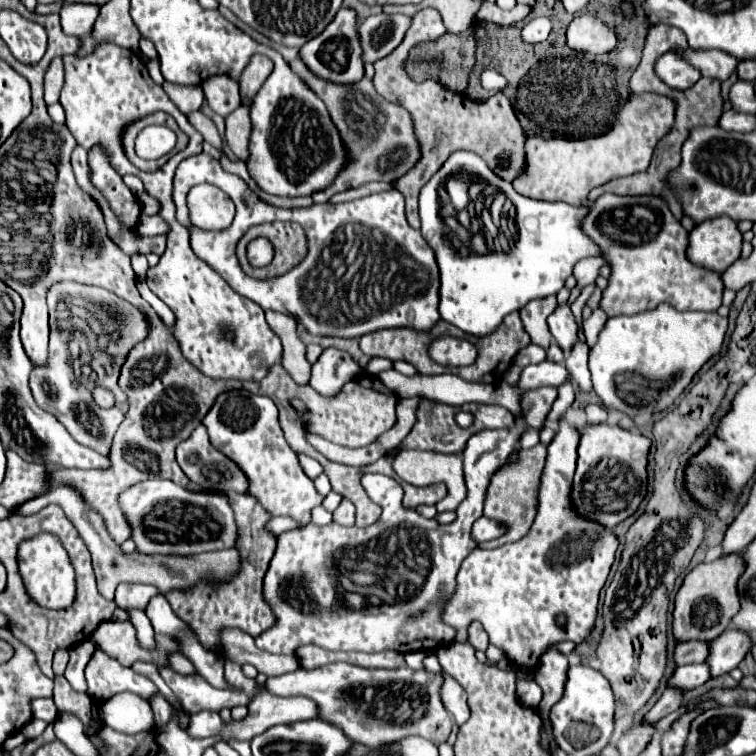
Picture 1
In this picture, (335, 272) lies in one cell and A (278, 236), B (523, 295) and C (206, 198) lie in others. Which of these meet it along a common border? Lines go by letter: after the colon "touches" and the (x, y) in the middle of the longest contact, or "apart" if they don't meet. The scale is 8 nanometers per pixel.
A: touches (279, 274)
B: touches (438, 270)
C: touches (219, 189)

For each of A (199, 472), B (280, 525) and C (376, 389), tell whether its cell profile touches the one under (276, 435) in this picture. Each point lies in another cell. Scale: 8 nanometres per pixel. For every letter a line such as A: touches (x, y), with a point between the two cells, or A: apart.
A: touches (226, 456)
B: touches (287, 516)
C: touches (286, 440)

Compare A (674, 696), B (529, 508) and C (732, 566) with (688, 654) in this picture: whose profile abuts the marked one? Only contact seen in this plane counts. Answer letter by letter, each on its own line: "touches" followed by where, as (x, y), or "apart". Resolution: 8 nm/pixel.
A: apart
B: apart
C: touches (693, 640)

